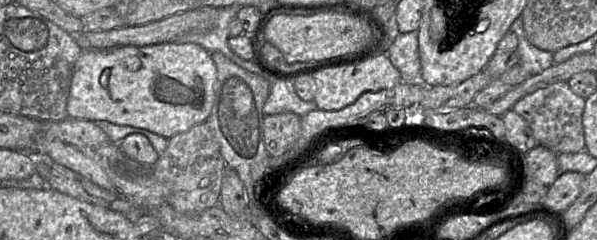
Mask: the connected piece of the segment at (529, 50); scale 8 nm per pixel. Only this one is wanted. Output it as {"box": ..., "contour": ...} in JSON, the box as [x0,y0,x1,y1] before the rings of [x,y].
{"box":[510,16,554,76],"contour":[[[521,16],[513,22],[510,30],[514,32],[518,38],[517,52],[520,56],[518,64],[521,65],[530,76],[537,75],[554,64],[552,52],[541,50],[528,41]]]}

